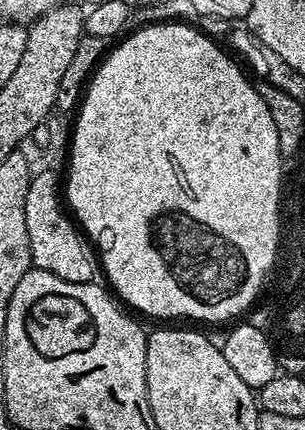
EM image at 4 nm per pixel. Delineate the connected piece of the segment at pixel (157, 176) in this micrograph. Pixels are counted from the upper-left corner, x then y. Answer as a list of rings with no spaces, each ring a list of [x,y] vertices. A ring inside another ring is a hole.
[[[171,24],[144,25],[142,29],[134,30],[130,34],[132,37],[124,36],[118,42],[120,45],[102,58],[90,78],[77,109],[79,118],[75,121],[75,138],[71,141],[71,170],[67,177],[65,173],[65,201],[79,228],[94,245],[102,272],[105,277],[107,273],[111,280],[110,288],[124,306],[132,305],[127,307],[136,314],[148,313],[151,317],[227,321],[238,313],[246,314],[256,304],[259,288],[265,285],[263,269],[271,266],[271,249],[275,249],[275,189],[279,186],[279,157],[275,157],[277,129],[271,129],[273,115],[267,117],[268,111],[263,109],[265,99],[257,95],[256,82],[226,48],[218,49],[205,34],[198,33],[191,25]]]

